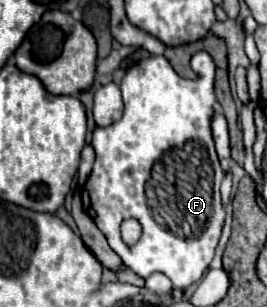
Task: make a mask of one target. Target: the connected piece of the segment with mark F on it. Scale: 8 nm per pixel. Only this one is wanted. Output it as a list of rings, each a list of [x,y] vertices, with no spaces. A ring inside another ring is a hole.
[[[198,51],[194,55],[194,69],[200,75],[198,81],[180,77],[164,55],[150,55],[126,71],[120,83],[124,97],[124,115],[104,129],[96,127],[92,137],[96,161],[82,195],[86,213],[106,235],[108,245],[122,259],[126,269],[134,271],[140,277],[148,277],[160,271],[178,289],[186,289],[202,279],[214,257],[214,249],[224,225],[224,209],[220,203],[220,183],[224,173],[218,163],[210,129],[216,105],[216,65],[206,51]],[[130,217],[138,219],[142,225],[142,237],[132,247],[128,247],[120,237],[120,223]]]

